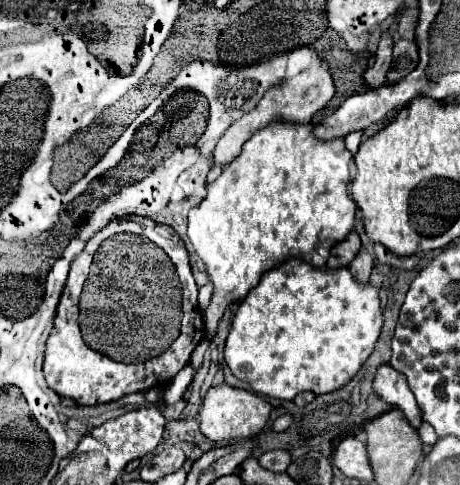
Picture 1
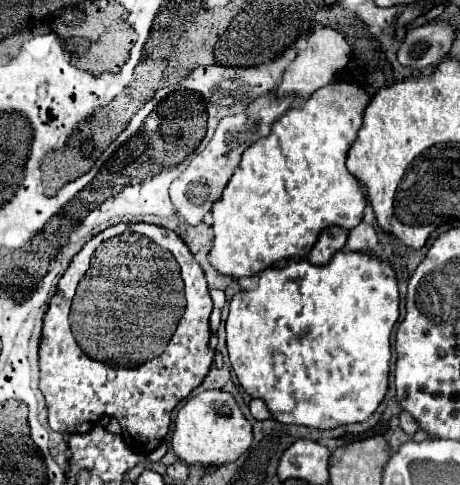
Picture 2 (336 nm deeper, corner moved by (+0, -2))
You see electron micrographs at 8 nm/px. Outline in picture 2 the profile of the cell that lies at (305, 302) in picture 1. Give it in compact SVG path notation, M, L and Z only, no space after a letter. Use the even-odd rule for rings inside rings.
M337 252L327 266L313 266L307 260L283 260L267 270L263 270L259 284L255 290L241 290L233 296L229 318L227 318L227 352L233 372L237 374L239 384L245 392L253 398L261 398L271 416L283 424L299 424L309 428L337 428L347 424L365 422L377 406L383 402L387 392L387 378L389 378L389 360L391 360L391 330L399 318L399 290L397 290L397 274L393 266L375 254L363 252Z

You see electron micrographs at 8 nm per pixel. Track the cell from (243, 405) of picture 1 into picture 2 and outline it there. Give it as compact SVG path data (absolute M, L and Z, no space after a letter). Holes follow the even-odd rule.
M207 390L185 402L175 420L171 450L187 466L221 466L235 462L251 446L251 422L241 414L235 398L225 390Z

